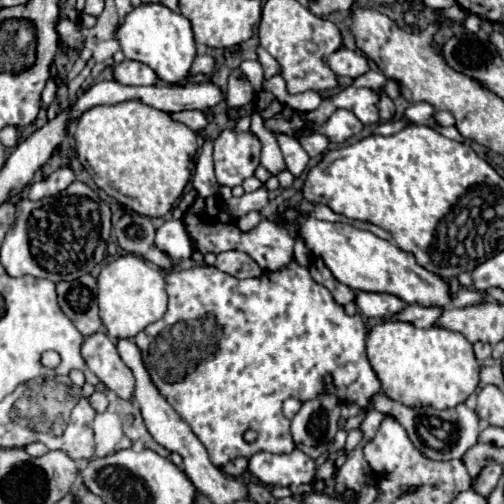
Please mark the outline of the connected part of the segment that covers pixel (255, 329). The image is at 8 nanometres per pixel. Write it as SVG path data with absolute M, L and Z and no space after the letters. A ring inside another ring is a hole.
M296 260L282 270L246 280L224 274L214 266L194 266L170 272L166 276L166 292L168 310L164 318L146 326L134 342L142 350L142 362L158 392L188 422L218 468L240 456L250 458L260 450L274 454L292 452L296 444L290 434L290 420L282 414L282 404L288 398L306 402L320 396L326 374L332 374L336 398L342 404L356 402L358 406L368 406L370 398L380 392L380 380L366 358L366 326L362 316L348 316L330 290L314 282L308 268ZM248 428L256 432L254 442L244 440Z

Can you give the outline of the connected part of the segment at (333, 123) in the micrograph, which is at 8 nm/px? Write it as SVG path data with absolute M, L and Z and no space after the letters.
M336 110L326 124L316 126L308 122L308 128L312 128L314 132L324 134L332 144L342 144L346 142L350 136L358 134L364 126L360 124L360 120L356 120L356 116L348 110Z

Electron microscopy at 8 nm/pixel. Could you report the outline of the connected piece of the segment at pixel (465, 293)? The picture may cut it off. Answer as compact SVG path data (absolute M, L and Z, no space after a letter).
M462 290L462 292L454 294L454 298L452 298L452 304L460 306L460 308L482 304L482 302L484 302L484 294L478 290Z

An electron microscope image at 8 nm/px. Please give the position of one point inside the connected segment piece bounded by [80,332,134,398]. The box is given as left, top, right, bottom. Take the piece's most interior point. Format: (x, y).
(98, 350)

